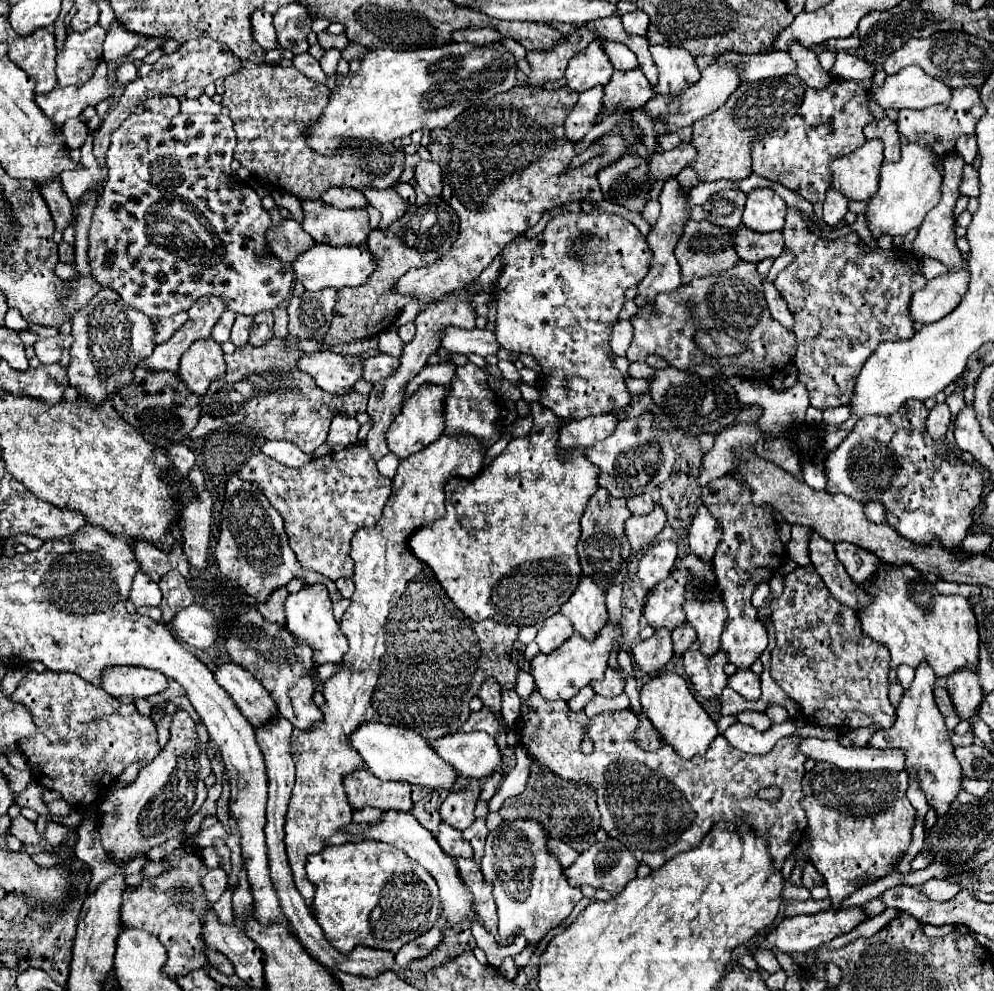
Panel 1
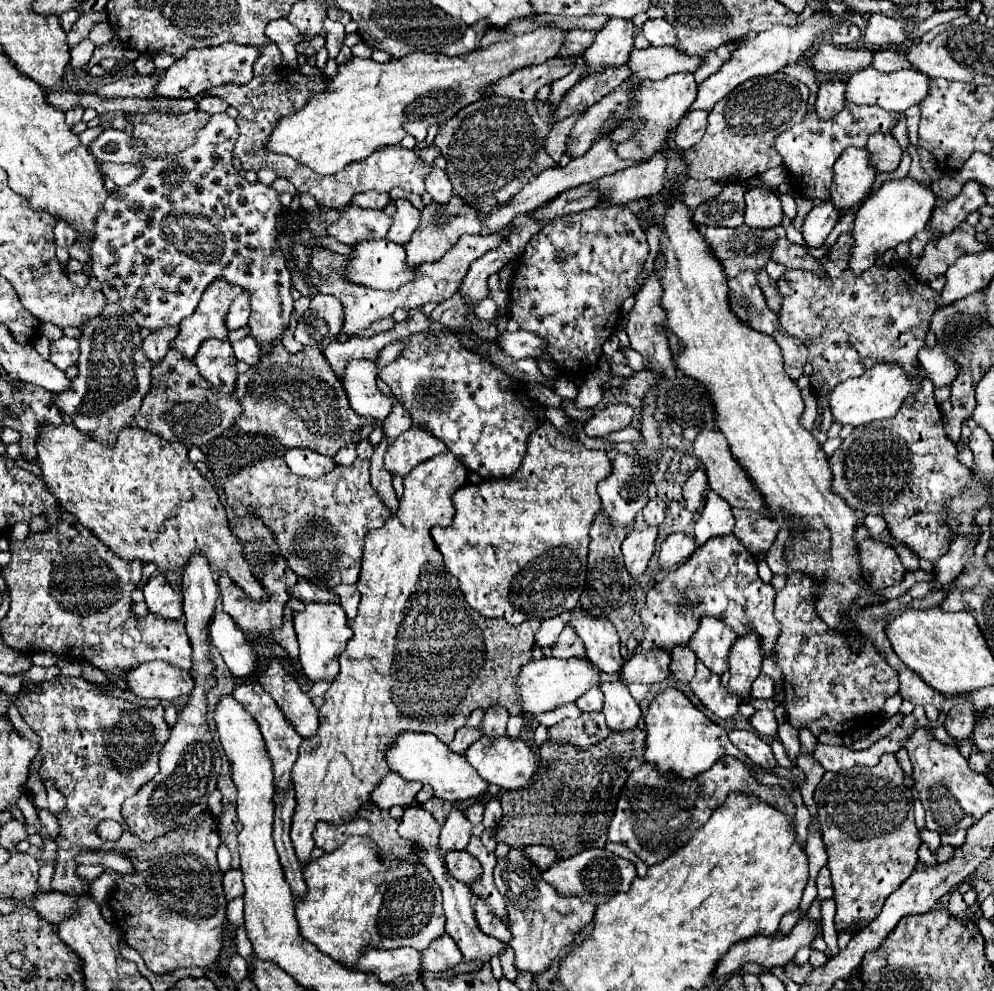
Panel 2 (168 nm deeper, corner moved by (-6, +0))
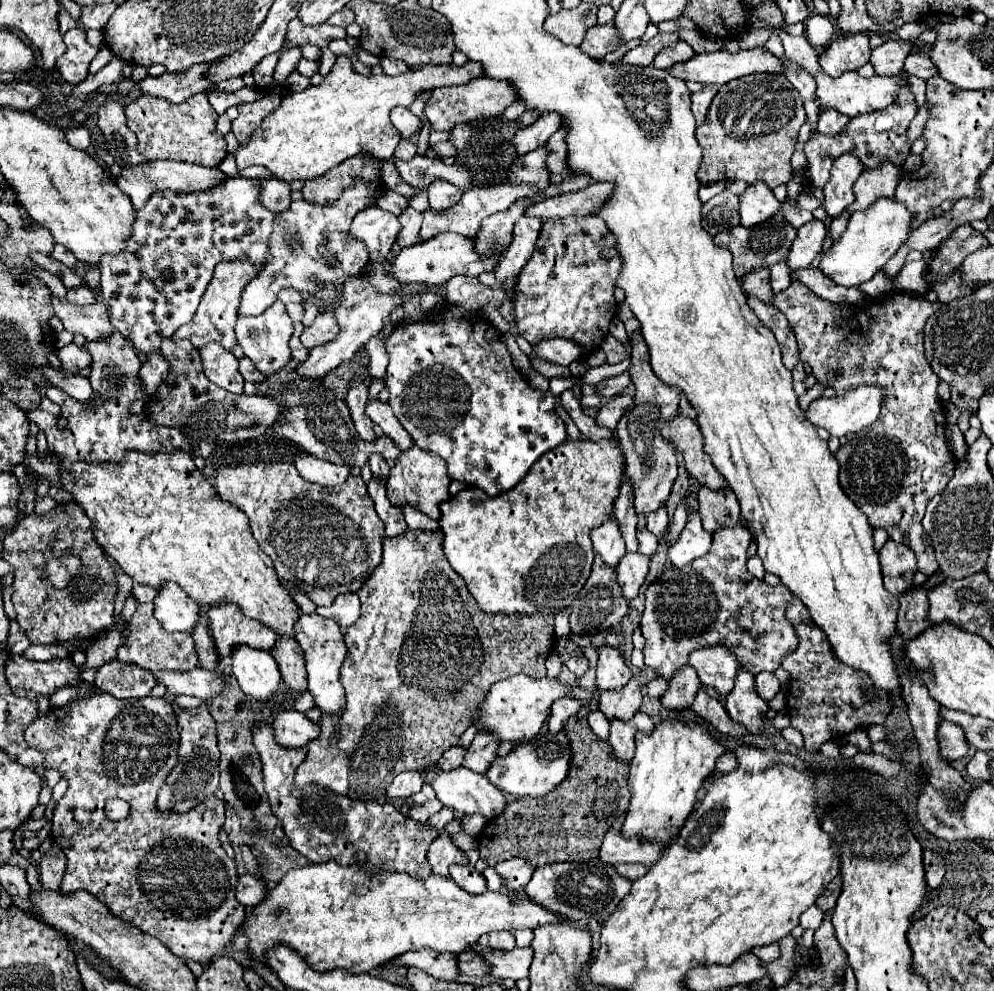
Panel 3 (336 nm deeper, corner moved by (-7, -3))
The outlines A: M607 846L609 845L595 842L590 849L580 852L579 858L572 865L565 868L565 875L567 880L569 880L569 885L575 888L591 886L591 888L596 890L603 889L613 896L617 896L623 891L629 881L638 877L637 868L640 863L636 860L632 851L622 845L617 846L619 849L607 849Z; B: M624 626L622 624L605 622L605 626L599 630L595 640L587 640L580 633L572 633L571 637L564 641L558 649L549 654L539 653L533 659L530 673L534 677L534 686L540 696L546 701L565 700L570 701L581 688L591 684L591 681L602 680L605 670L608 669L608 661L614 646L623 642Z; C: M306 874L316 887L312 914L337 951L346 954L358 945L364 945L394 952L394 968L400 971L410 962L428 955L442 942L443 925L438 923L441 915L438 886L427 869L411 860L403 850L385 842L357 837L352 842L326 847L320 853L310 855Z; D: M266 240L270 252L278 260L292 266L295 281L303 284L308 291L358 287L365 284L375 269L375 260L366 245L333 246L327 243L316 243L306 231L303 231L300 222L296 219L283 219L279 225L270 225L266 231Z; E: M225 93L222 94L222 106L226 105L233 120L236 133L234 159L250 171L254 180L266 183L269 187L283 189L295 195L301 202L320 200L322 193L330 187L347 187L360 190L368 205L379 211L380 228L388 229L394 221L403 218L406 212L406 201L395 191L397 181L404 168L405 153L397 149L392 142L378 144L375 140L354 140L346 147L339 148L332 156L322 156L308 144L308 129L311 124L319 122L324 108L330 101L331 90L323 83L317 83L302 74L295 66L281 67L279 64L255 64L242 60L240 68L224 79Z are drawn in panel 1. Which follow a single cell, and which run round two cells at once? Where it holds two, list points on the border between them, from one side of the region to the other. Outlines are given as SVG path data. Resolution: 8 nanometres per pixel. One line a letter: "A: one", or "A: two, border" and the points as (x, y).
A: one
B: one
C: two, border (437, 923), (403, 944), (394, 952)
D: two, border (314, 242), (300, 253), (292, 261), (291, 265)
E: two, border (393, 188), (377, 189), (362, 187), (359, 189)

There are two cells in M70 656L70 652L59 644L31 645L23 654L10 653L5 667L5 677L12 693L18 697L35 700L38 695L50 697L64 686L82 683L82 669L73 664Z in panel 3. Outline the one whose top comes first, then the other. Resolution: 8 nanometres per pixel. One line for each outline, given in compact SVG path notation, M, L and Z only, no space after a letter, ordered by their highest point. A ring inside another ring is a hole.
M49 644L49 645L31 645L23 652L23 655L28 660L49 662L50 660L64 660L69 658L70 652L64 648L63 645Z
M10 653L5 677L14 695L35 700L38 695L50 697L64 686L82 683L81 671L70 657L42 662Z

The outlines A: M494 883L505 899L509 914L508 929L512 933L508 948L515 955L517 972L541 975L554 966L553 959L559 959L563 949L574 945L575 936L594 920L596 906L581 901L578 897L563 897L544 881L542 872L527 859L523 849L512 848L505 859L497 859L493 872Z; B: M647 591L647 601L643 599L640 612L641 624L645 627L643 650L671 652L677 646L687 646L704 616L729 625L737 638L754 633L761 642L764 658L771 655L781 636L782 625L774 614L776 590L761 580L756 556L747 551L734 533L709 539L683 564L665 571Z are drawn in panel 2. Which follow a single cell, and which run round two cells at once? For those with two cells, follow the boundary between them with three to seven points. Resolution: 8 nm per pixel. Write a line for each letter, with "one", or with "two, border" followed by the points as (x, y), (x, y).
A: one
B: one

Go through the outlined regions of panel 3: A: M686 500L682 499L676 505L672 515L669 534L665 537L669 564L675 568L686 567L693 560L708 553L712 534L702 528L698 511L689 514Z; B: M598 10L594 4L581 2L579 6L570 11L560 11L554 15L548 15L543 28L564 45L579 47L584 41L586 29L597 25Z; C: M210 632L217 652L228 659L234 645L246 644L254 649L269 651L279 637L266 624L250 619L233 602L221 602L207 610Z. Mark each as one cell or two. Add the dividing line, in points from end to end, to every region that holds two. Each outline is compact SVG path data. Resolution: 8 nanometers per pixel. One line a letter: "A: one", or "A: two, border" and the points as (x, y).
A: two, border (689, 514), (685, 525), (669, 547)
B: one
C: one

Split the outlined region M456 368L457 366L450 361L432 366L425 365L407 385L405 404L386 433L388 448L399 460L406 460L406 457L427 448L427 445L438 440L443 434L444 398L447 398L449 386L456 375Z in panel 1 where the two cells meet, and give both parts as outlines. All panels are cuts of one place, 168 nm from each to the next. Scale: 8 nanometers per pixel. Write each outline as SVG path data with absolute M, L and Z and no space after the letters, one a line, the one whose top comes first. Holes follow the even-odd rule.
M446 362L437 365L425 365L421 372L418 373L407 385L405 398L409 398L421 385L425 383L437 383L438 385L450 386L456 375L457 366L452 362Z
M425 383L421 385L413 395L406 399L400 413L389 426L386 433L386 441L390 452L399 460L418 453L427 445L439 439L444 432L444 398L447 398L449 387L437 383Z

